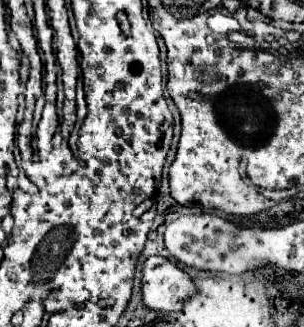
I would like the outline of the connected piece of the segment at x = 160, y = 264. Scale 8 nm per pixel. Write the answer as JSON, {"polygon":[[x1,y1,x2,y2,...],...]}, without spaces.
{"polygon":[[149,257,141,277,143,305,151,311,179,311,183,301,195,293,187,273,165,257]]}

